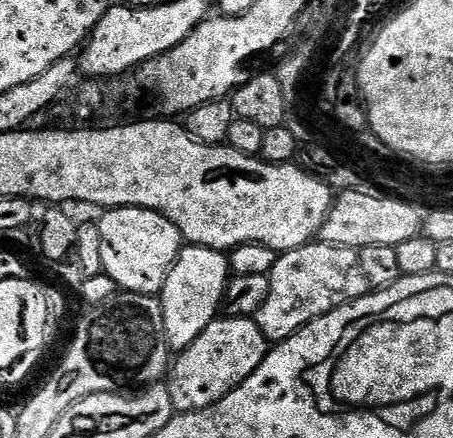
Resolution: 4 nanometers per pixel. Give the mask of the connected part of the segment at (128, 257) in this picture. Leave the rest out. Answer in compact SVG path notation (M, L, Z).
M113 207L98 219L102 241L103 274L116 282L120 291L159 296L166 277L180 256L182 236L164 215L141 207Z

